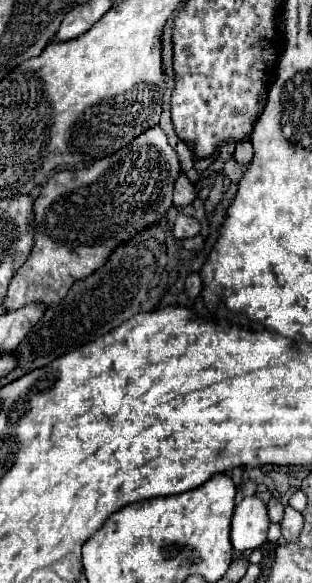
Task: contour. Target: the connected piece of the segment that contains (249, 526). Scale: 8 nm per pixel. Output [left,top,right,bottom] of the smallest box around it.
[230,496,268,552]

